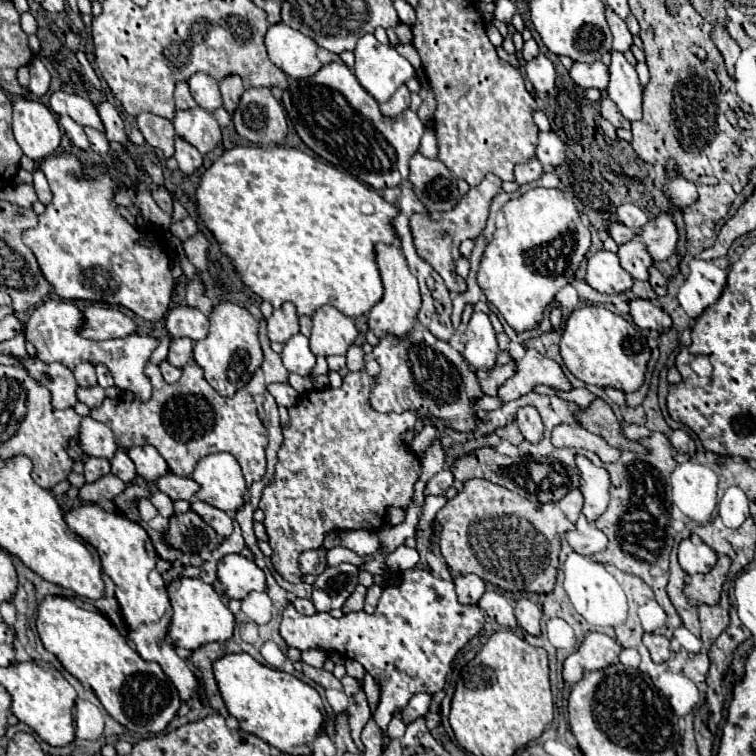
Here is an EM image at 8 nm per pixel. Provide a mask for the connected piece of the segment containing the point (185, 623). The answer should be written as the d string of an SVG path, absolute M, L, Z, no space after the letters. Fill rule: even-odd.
M180 578L168 584L168 594L172 602L172 624L168 636L174 648L196 650L208 642L224 642L232 638L234 632L234 614L222 602L222 596L214 590L214 586L204 584L198 578Z

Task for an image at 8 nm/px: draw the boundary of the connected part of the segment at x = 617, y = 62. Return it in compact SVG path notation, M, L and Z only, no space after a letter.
M612 52L610 84L606 88L610 100L616 102L618 110L630 122L642 116L642 86L634 66L624 58L622 52Z

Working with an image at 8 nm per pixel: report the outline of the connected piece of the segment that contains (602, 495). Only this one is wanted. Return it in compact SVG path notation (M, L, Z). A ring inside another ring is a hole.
M576 454L576 468L580 472L580 494L584 496L582 514L596 522L608 508L610 502L610 474L606 468L596 466L582 454Z

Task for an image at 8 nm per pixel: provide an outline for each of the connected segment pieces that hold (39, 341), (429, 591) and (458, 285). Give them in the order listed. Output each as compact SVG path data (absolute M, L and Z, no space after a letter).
M50 300L50 314L30 314L26 322L26 340L36 346L36 356L44 362L60 362L70 370L78 362L104 362L114 376L114 384L122 390L130 390L138 400L148 400L152 394L150 380L144 376L142 368L148 362L152 350L158 346L156 338L130 334L126 338L112 338L104 342L94 342L78 336L78 328L82 324L82 312L72 302Z
M414 566L400 572L394 584L382 588L374 614L360 610L344 614L342 618L334 618L328 612L306 616L288 604L282 614L280 636L288 646L298 650L322 648L324 652L338 652L346 658L358 660L372 674L380 688L374 720L382 730L382 750L386 750L390 742L386 728L392 714L402 710L418 692L434 694L442 690L452 658L474 634L482 630L482 626L484 616L480 608L476 604L460 604L452 580L442 580L430 570Z
M486 174L484 180L470 188L464 196L460 196L458 204L448 210L448 212L440 212L440 218L434 218L430 212L422 214L422 212L414 212L410 216L410 230L412 230L412 236L414 236L414 246L416 246L416 252L422 260L430 262L430 266L444 278L448 290L452 292L464 292L466 290L466 282L464 278L460 278L456 272L454 272L454 266L460 258L460 252L458 252L458 246L462 240L468 240L468 238L476 238L480 236L480 232L484 230L486 226L486 218L488 218L488 208L490 208L490 202L492 198L500 192L500 186L502 186L502 180L494 174Z

